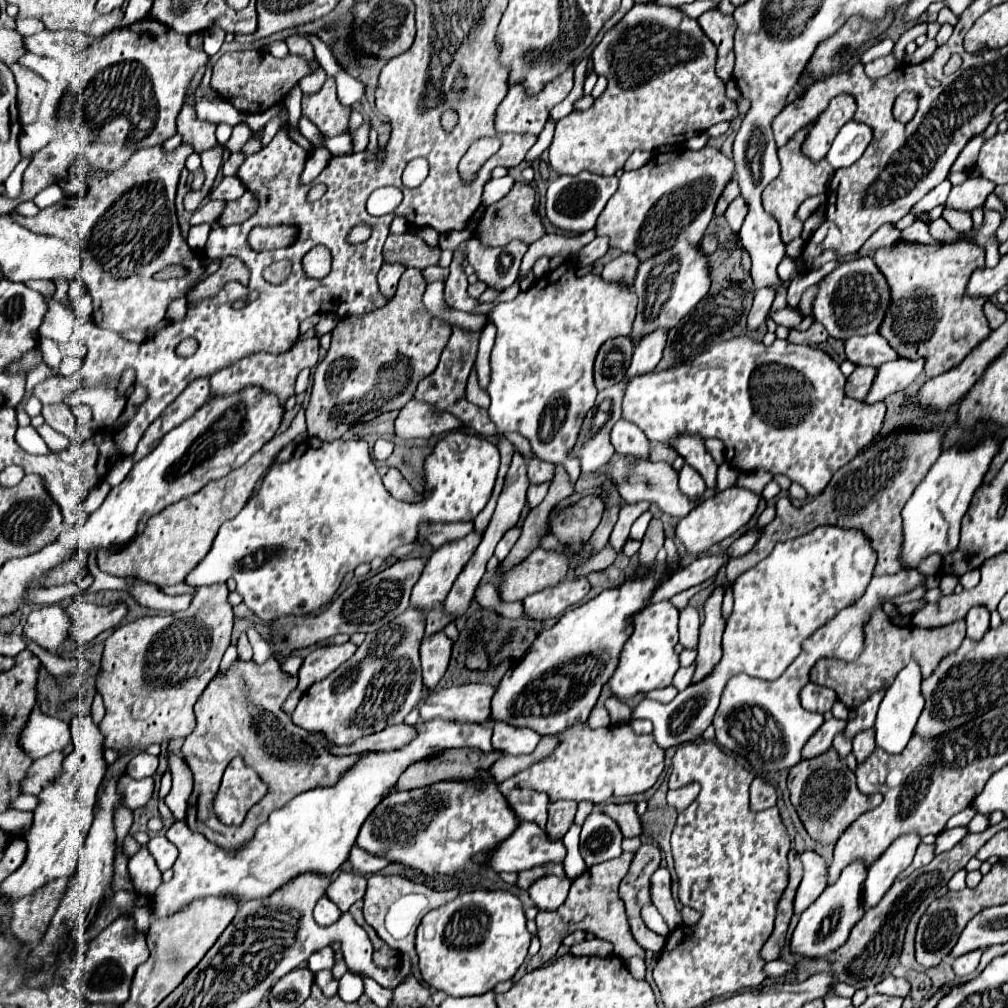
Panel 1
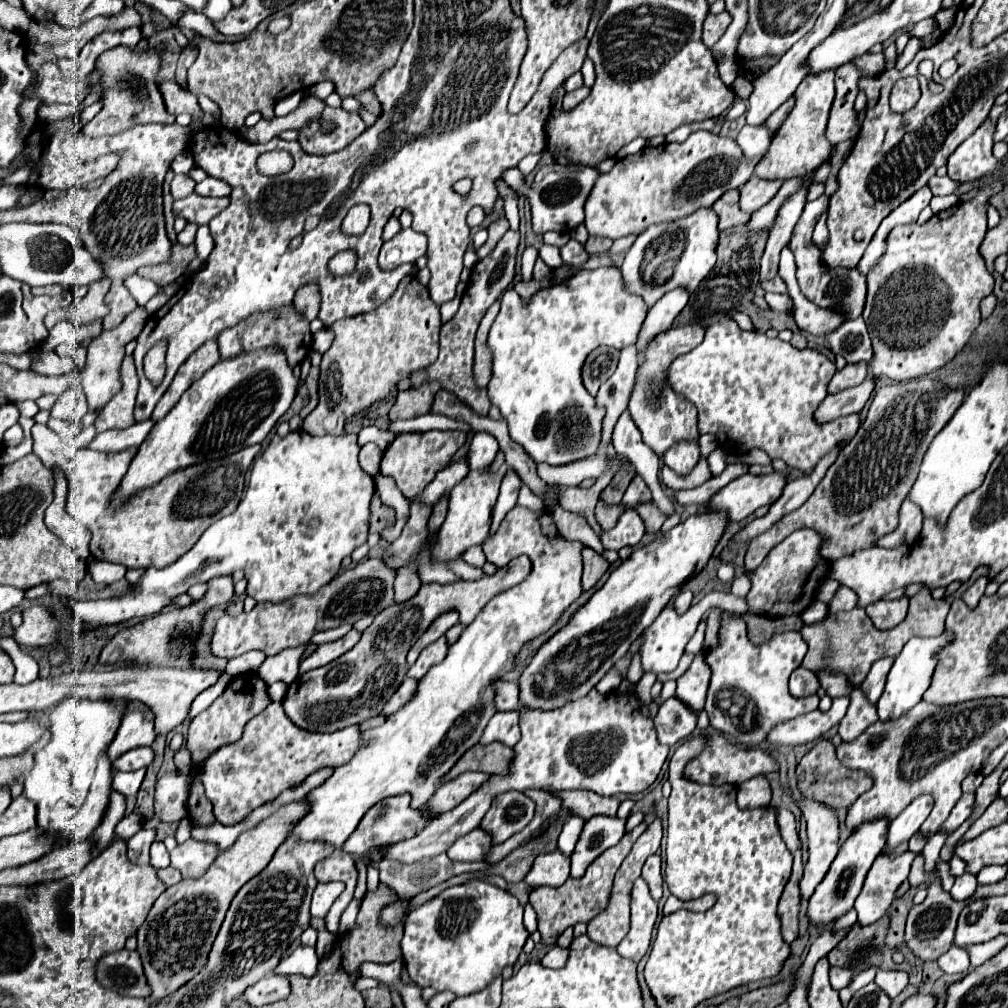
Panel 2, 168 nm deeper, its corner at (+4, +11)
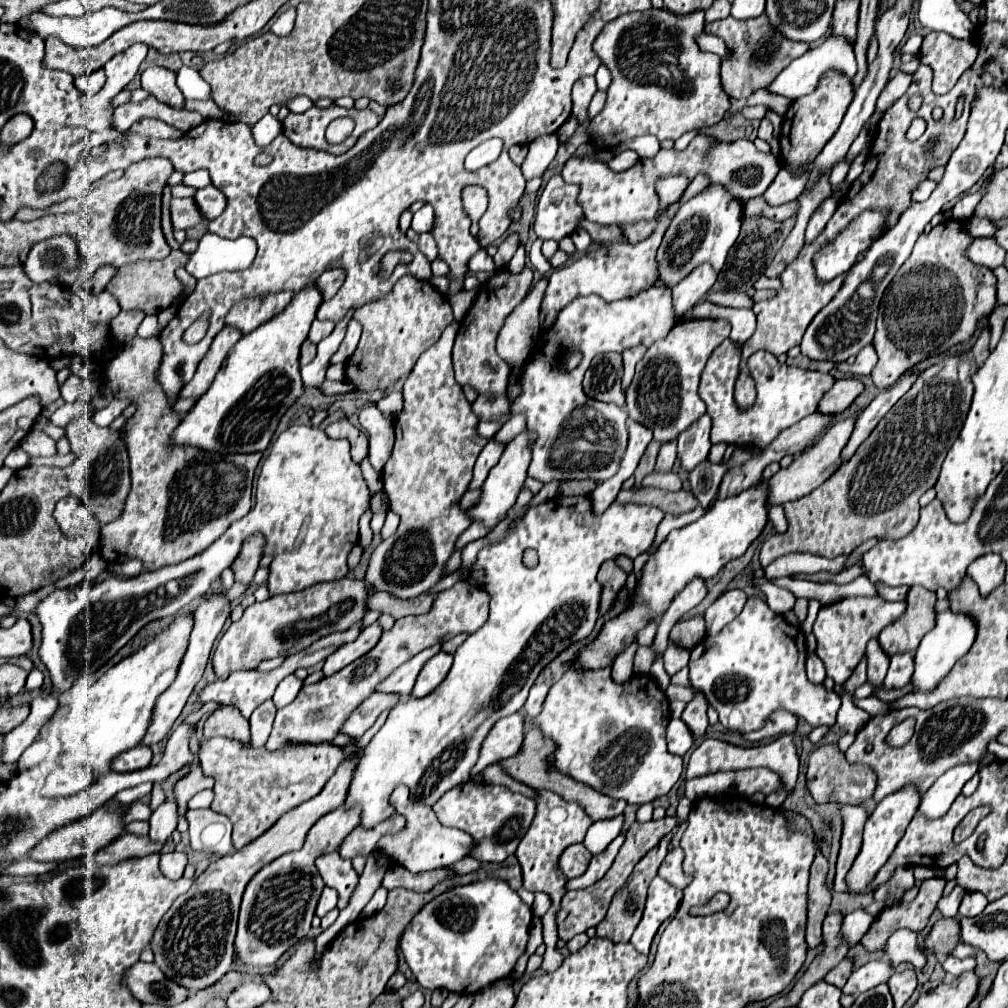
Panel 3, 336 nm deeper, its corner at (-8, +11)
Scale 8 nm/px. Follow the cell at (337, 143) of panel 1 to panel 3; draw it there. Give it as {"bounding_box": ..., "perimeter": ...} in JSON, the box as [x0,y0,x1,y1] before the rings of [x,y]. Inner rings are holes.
{"bounding_box":[252,113,282,146],"perimeter":[[[268,113],[252,127],[252,133],[257,145],[268,146],[277,135],[282,133],[282,122]]]}

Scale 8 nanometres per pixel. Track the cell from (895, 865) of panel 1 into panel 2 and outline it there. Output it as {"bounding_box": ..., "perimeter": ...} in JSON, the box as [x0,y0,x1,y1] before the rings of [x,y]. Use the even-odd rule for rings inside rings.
{"bounding_box":[887,796,933,846],"perimeter":[[[917,796],[891,824],[889,824],[889,834],[887,834],[887,846],[897,846],[903,840],[909,840],[915,832],[919,832],[921,824],[929,816],[933,808],[933,796]]]}

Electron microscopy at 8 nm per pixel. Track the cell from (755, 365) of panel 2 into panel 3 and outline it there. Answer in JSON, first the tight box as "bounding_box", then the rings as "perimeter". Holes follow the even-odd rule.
{"bounding_box":[699,338,835,446],"perimeter":[[[727,338],[723,340],[713,354],[707,360],[707,366],[701,374],[699,382],[699,394],[707,404],[707,414],[713,420],[711,428],[711,442],[725,442],[725,444],[737,444],[737,446],[769,446],[785,428],[797,424],[801,418],[817,412],[819,400],[823,394],[827,394],[835,378],[831,374],[821,374],[817,370],[803,370],[795,366],[781,364],[777,356],[765,350],[757,350],[747,358],[747,368],[751,378],[755,380],[757,398],[751,408],[739,410],[735,404],[735,382],[739,378],[741,370],[741,352],[743,346],[735,340]]]}

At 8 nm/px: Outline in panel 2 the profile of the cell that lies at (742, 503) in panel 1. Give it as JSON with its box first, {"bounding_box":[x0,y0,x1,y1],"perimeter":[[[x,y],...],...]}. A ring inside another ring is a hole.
{"bounding_box":[705,472,787,522],"perimeter":[[[771,472],[771,474],[745,474],[739,480],[733,480],[723,490],[719,490],[705,510],[727,510],[729,520],[739,522],[753,514],[761,506],[771,506],[777,496],[781,496],[787,484],[785,472]]]}

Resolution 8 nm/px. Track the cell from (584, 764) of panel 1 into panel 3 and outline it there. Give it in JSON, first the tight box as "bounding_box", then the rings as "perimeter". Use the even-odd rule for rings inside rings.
{"bounding_box":[529,668,683,804],"perimeter":[[[611,668],[591,670],[577,676],[575,670],[567,670],[559,682],[555,682],[541,706],[541,712],[531,718],[529,726],[539,728],[543,736],[555,742],[553,766],[565,776],[577,782],[589,784],[597,792],[611,798],[623,798],[629,804],[645,804],[667,794],[681,776],[683,758],[667,750],[665,730],[669,724],[669,702],[665,692],[657,688],[657,682],[649,676],[635,674],[625,684],[611,680]]]}

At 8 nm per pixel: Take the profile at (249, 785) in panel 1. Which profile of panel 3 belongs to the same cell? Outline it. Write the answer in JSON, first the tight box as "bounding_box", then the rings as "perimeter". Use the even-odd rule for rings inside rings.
{"bounding_box":[199,738,345,850],"perimeter":[[[213,738],[201,742],[199,758],[203,774],[215,778],[215,800],[211,808],[231,820],[233,846],[239,850],[249,844],[249,840],[255,840],[261,832],[271,828],[283,814],[319,794],[337,766],[345,760],[345,750],[331,742],[287,742],[279,750],[269,752],[265,746],[253,748],[239,740]]]}

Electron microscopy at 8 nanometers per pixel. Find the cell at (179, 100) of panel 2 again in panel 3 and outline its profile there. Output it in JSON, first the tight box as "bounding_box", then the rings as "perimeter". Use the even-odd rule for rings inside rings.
{"bounding_box":[141,66,185,108],"perimeter":[[[151,66],[141,74],[141,86],[143,90],[157,96],[157,100],[171,104],[173,108],[185,108],[185,96],[177,86],[177,72]]]}

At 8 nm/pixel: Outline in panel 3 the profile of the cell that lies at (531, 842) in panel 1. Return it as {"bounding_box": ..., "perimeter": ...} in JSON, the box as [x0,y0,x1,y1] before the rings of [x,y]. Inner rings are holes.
{"bounding_box":[377,786,475,874],"perimeter":[[[399,786],[393,792],[391,802],[395,804],[397,814],[403,814],[407,818],[407,826],[393,836],[385,836],[385,840],[381,840],[381,844],[377,848],[385,850],[397,864],[403,864],[407,870],[417,874],[417,872],[433,870],[439,866],[451,866],[451,864],[471,856],[471,852],[475,848],[475,840],[467,832],[439,824],[433,808],[421,806],[421,804],[409,804],[409,788]]]}

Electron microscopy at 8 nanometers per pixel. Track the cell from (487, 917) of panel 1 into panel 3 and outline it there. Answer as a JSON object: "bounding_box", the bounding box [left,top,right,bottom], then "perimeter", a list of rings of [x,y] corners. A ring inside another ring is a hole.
{"bounding_box":[399,878,531,994],"perimeter":[[[487,878],[451,888],[427,902],[411,920],[399,946],[415,980],[423,988],[475,994],[513,972],[515,962],[527,950],[531,918],[531,908],[505,880]]]}

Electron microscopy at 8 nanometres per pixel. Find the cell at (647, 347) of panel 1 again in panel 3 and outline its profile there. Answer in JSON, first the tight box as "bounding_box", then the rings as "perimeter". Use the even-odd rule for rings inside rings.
{"bounding_box":[673,264,717,318],"perimeter":[[[701,264],[701,268],[695,268],[689,278],[681,280],[681,284],[677,284],[673,288],[673,312],[675,316],[683,318],[697,302],[701,302],[705,298],[705,294],[711,290],[711,286],[715,284],[717,272],[713,272],[711,266]]]}

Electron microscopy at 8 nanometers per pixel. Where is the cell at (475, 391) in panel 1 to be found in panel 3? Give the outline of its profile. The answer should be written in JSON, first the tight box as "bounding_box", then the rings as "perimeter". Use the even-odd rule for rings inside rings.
{"bounding_box":[497,278,547,370],"perimeter":[[[541,278],[527,296],[515,306],[515,310],[505,318],[503,328],[497,336],[497,354],[513,370],[527,358],[527,348],[533,348],[539,332],[539,306],[543,292],[547,288],[547,278]]]}

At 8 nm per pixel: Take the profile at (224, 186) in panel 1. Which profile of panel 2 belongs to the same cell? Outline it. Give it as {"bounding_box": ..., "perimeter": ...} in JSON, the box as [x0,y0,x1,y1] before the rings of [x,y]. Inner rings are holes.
{"bounding_box":[195,178,231,198],"perimeter":[[[205,178],[203,182],[199,182],[199,184],[195,186],[195,194],[211,196],[211,198],[223,198],[223,196],[229,196],[231,190],[229,190],[229,184],[221,182],[221,180]]]}

